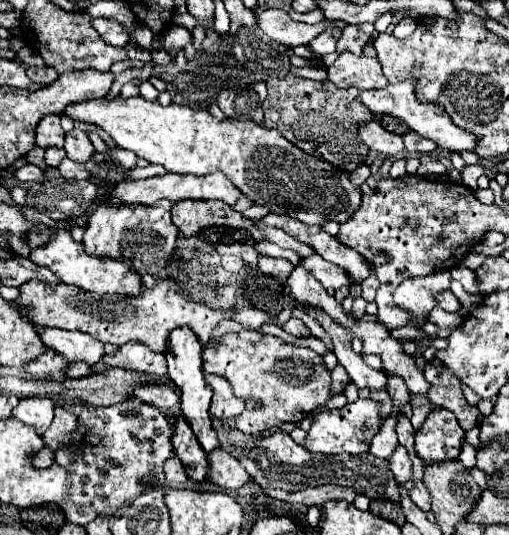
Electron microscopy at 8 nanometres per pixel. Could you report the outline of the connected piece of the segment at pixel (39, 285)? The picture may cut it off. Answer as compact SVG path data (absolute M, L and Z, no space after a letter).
M32 280L26 282L24 286L20 286L20 296L18 296L18 304L26 304L26 308L30 310L30 318L38 324L38 326L56 326L56 328L64 328L64 330L80 330L80 332L88 332L94 338L98 338L100 342L110 342L116 346L122 346L130 340L138 340L144 342L146 346L150 346L154 352L166 352L166 342L168 342L168 334L170 330L178 328L178 326L192 326L192 330L198 334L200 342L208 342L212 328L224 320L224 318L232 318L242 322L244 326L256 328L264 322L268 322L266 312L258 310L258 308L246 308L242 312L220 312L220 310L210 310L204 304L198 302L190 302L186 298L182 298L180 294L176 294L168 284L158 282L154 288L146 288L146 292L152 294L142 294L142 298L122 298L118 294L86 294L84 290L76 290L76 286L66 286L66 284L58 284L58 286L48 286L48 282L42 280Z

